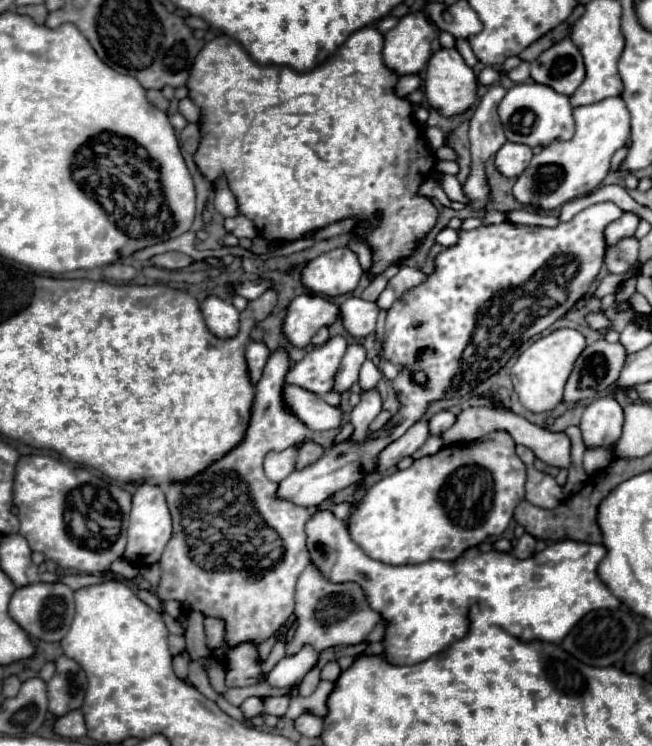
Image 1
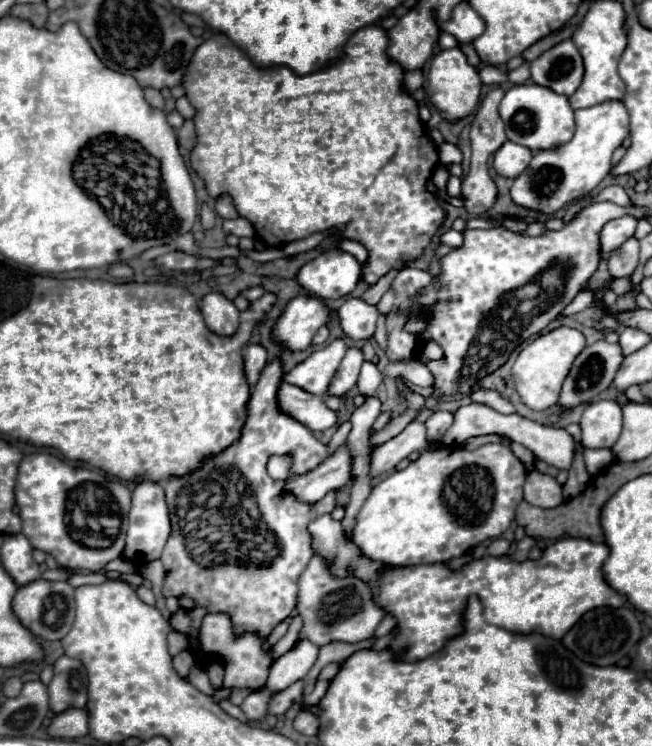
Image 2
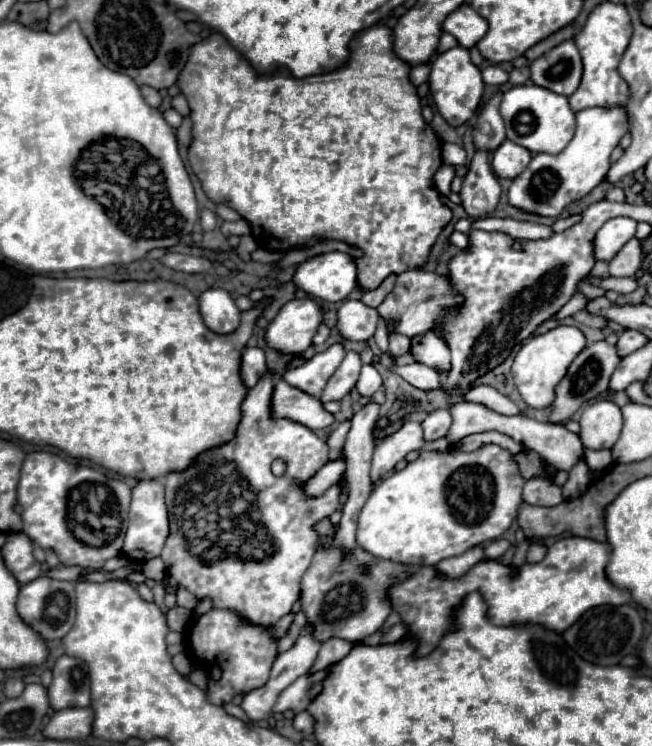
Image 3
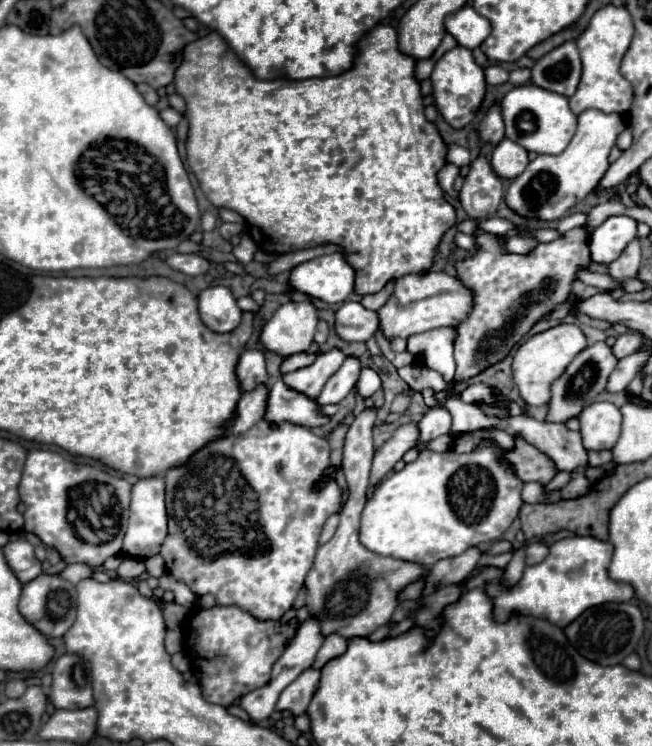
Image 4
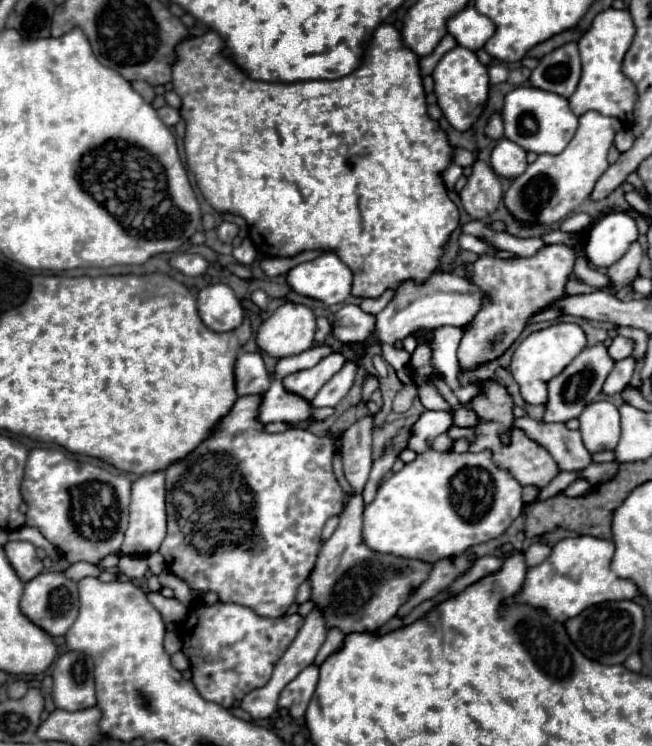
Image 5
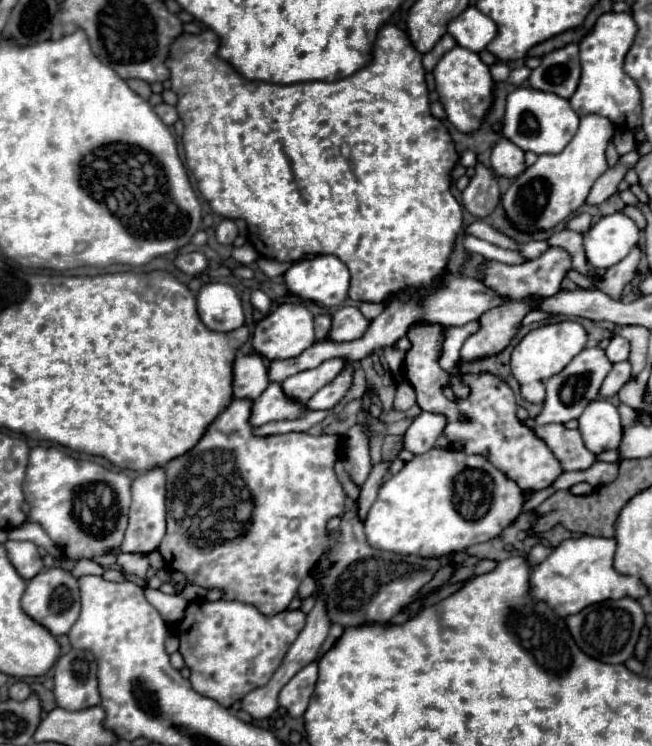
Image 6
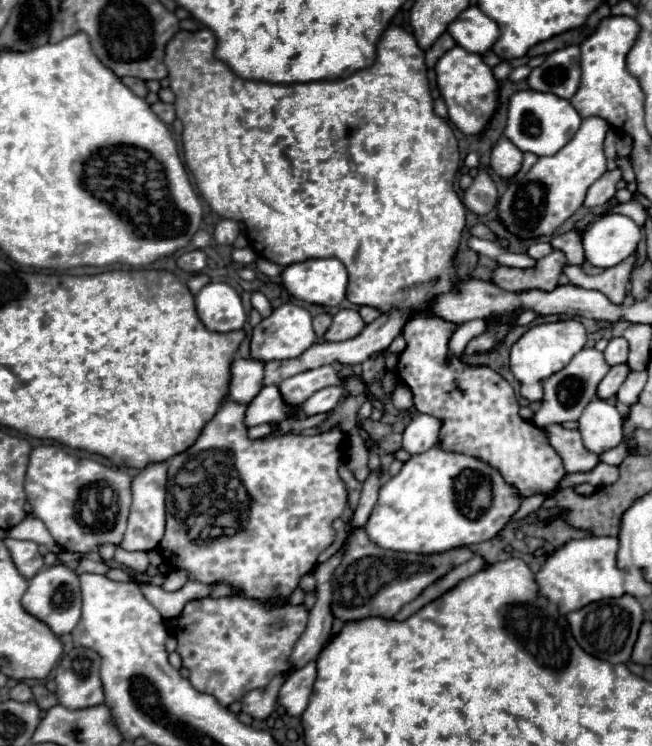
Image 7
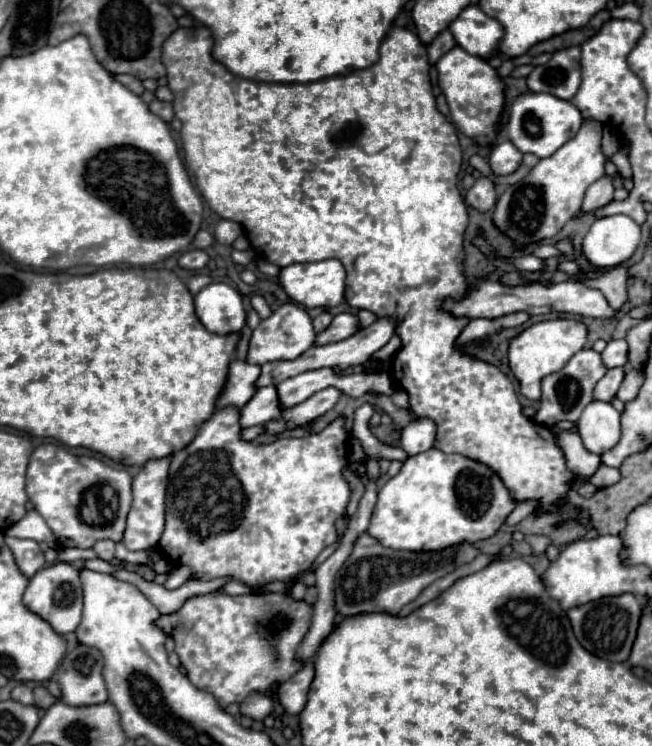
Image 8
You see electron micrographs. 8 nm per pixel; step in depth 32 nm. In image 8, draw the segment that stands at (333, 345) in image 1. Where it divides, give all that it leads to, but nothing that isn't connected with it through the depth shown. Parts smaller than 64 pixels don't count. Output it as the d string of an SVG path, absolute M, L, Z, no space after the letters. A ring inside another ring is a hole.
M320 368L320 370L310 370L302 372L294 378L288 378L276 386L278 390L278 400L280 408L292 408L304 400L308 400L312 394L318 390L324 390L334 384L334 370L330 368Z

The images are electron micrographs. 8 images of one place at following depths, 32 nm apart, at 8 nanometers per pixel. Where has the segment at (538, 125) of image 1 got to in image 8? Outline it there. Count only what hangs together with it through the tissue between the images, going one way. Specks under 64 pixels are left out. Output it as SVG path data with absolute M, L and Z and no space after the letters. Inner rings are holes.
M528 92L524 96L518 96L510 110L508 110L508 126L506 134L514 146L518 146L520 152L530 152L538 158L548 158L558 150L562 144L566 144L570 138L574 138L582 126L584 118L580 110L568 102L554 98L552 94L534 94Z

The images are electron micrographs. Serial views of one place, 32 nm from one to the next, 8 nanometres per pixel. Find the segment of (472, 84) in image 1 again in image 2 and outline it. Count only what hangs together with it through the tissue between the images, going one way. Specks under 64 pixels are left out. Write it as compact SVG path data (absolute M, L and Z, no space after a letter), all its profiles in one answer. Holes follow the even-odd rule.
M456 46L450 50L442 50L432 58L428 74L426 74L426 88L428 88L430 100L438 108L438 112L448 122L458 122L462 118L468 118L470 108L476 108L476 104L480 102L482 80L480 80L478 70L468 64L468 58L462 52L462 48Z

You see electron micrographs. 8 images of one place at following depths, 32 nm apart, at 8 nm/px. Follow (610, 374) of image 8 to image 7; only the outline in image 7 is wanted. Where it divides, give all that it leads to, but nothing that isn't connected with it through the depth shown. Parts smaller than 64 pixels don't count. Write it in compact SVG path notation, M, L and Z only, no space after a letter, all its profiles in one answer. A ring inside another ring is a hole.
M622 364L622 366L612 366L610 372L608 372L608 374L602 378L602 382L598 384L596 396L598 396L600 400L610 400L610 398L614 398L616 392L618 392L618 388L620 388L620 384L622 384L624 378L626 378L626 374L628 374L628 366L626 366L626 364Z

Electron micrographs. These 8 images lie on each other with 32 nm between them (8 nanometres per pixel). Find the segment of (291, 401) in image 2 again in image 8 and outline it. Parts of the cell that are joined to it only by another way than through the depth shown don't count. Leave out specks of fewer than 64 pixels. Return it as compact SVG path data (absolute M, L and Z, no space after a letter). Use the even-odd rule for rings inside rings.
M266 386L256 390L256 394L240 408L240 426L256 426L256 424L266 424L268 420L278 418L280 414L278 406L278 394L276 386Z

